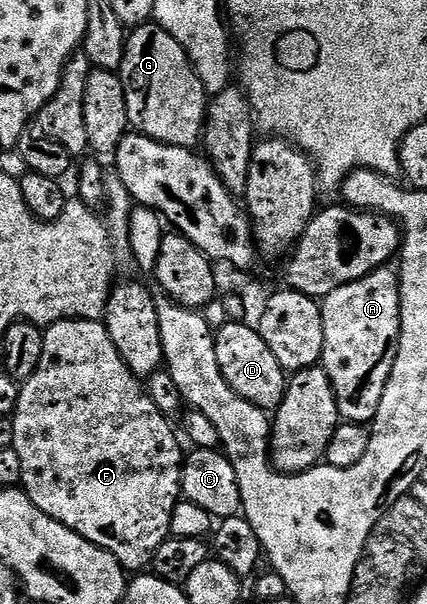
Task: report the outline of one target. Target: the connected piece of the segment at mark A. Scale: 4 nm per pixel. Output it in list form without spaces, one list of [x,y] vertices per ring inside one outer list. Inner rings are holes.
[[[391,266],[379,267],[377,271],[372,271],[366,277],[358,281],[350,281],[346,285],[334,288],[329,295],[325,295],[320,308],[322,313],[322,329],[324,330],[324,348],[322,349],[322,366],[324,372],[330,377],[330,385],[334,389],[334,397],[338,401],[338,413],[341,420],[350,423],[371,424],[378,413],[378,405],[382,405],[382,393],[386,393],[386,381],[390,381],[390,373],[394,369],[396,360],[396,350],[400,344],[400,277]]]

